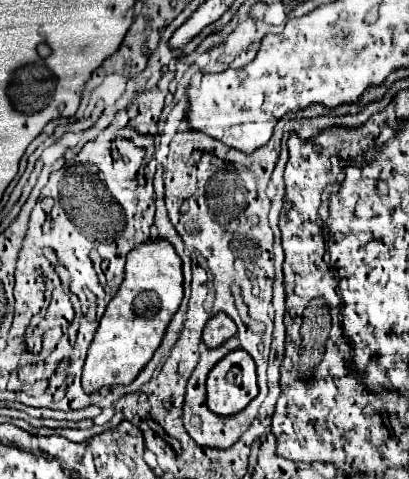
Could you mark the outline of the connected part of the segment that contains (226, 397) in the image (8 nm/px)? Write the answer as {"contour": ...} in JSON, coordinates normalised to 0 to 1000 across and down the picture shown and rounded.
{"contour":[[[592,729],[553,741],[509,783],[509,854],[528,866],[577,866],[626,825],[626,762]]]}

